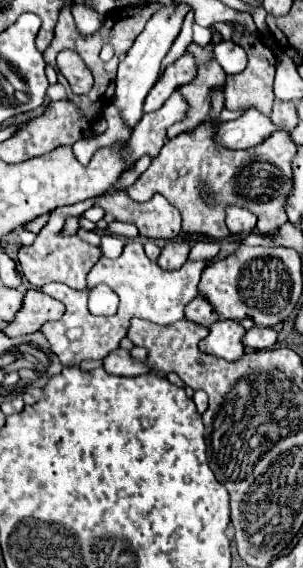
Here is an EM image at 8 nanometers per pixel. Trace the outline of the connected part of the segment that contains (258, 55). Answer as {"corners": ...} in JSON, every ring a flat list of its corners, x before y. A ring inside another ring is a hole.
{"corners":[[235,34,235,38,241,38,241,46,249,56,249,64,247,68,237,74,237,76,227,76,227,84,225,84,225,102,227,102,227,110,243,110,243,108,255,108,263,114,271,112,271,106,275,102,273,96,273,78,275,78,275,64,277,58,275,54,261,42,261,38,257,34]]}

